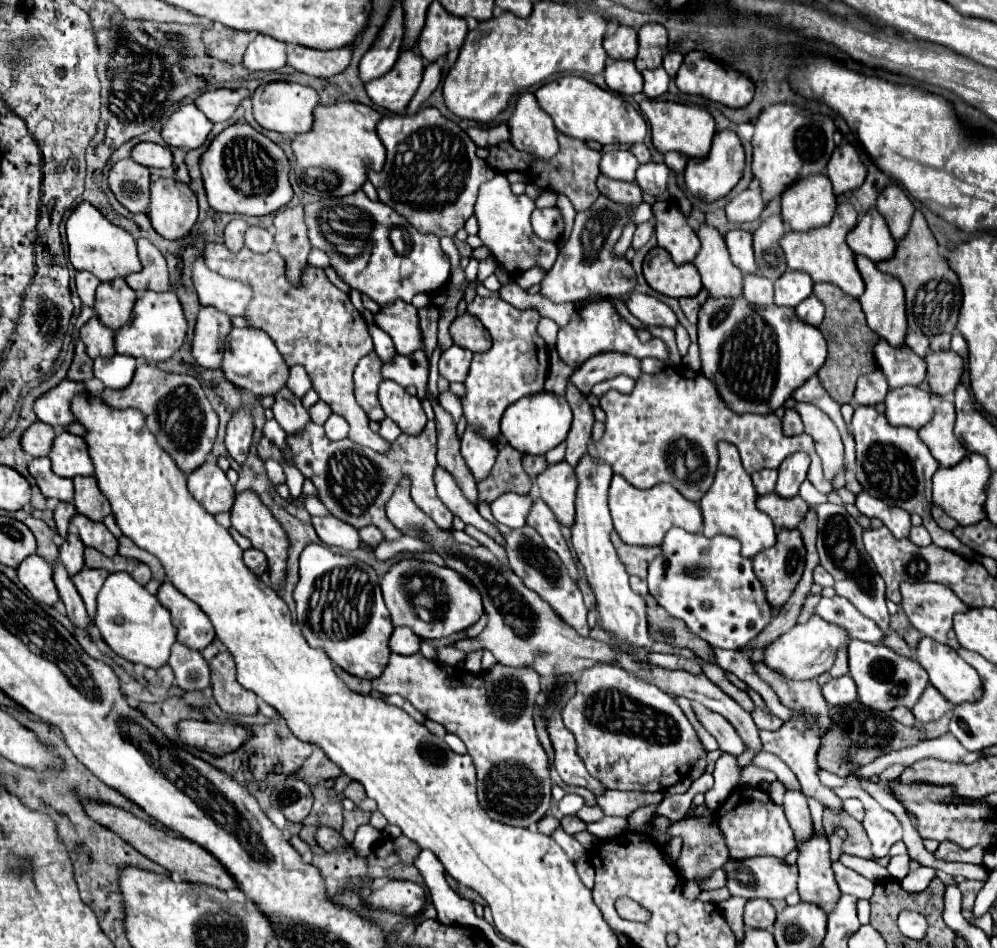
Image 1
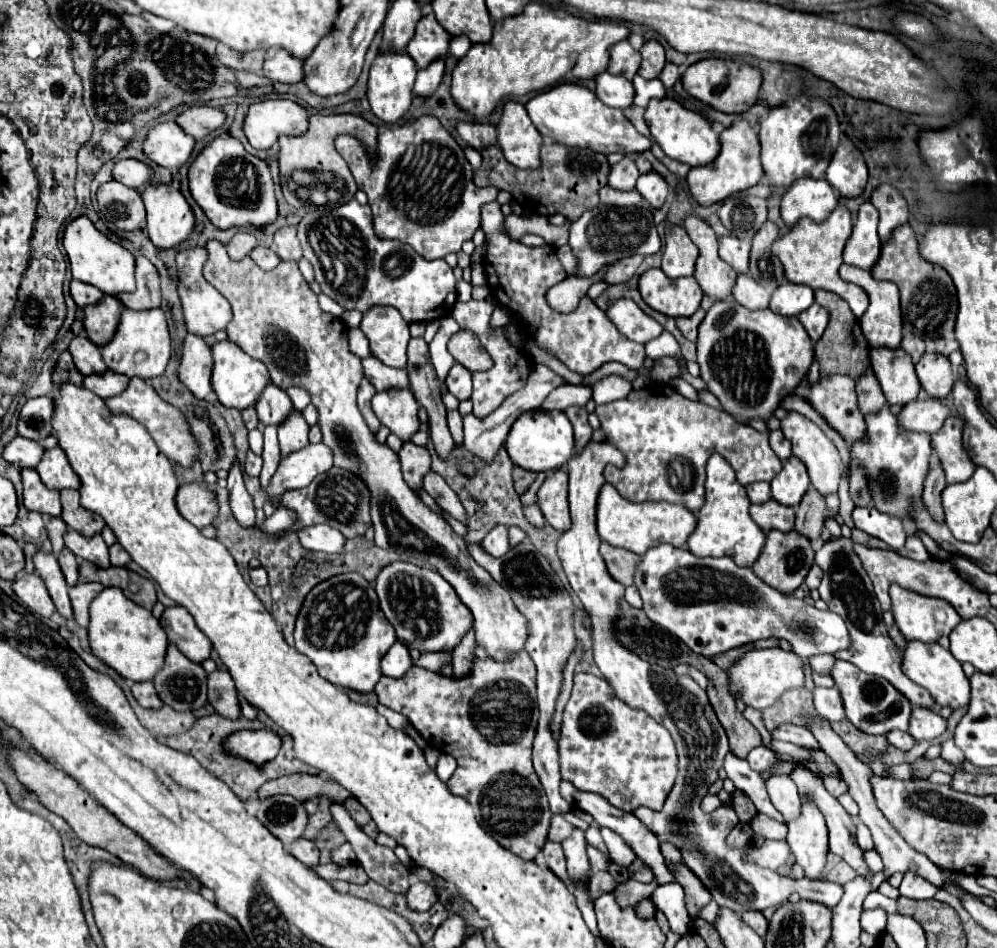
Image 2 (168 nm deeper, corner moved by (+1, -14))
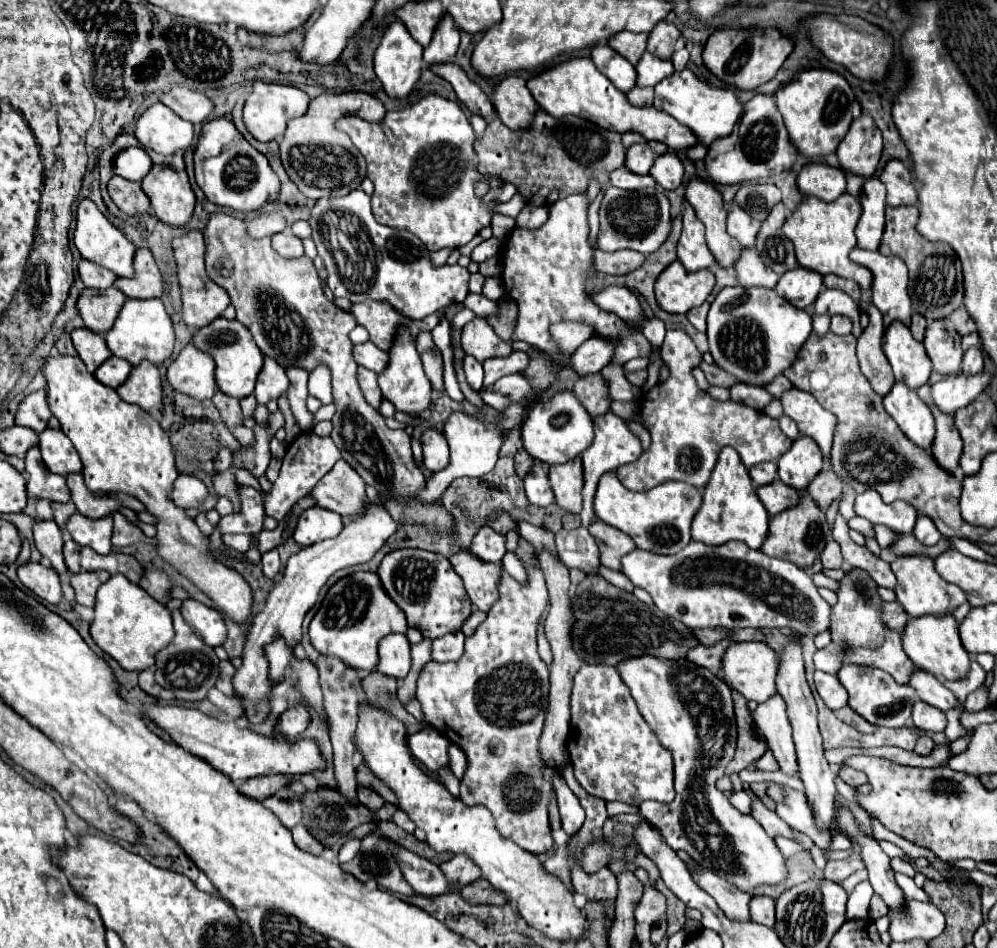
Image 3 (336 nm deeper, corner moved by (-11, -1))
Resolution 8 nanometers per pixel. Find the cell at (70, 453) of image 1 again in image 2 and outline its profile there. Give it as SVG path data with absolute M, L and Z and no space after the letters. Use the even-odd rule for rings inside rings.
M61 448L45 450L43 460L37 466L37 472L47 488L53 490L65 490L65 488L81 488L79 476L71 470L71 464Z

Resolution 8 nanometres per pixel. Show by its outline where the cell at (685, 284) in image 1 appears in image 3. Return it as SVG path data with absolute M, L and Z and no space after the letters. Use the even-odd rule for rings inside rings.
M673 261L655 283L655 297L663 311L667 313L687 313L699 307L707 295L713 291L715 277L711 271L701 269L687 273L681 261Z

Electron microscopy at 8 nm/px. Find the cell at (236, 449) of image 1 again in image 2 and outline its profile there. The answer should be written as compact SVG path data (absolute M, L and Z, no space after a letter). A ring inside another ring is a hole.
M237 460L233 462L233 466L229 470L227 488L231 494L231 512L233 512L235 520L241 526L255 526L256 515L253 498L245 488L243 472Z

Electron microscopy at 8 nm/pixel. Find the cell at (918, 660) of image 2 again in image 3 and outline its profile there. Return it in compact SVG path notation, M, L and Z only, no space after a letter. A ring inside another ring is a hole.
M953 615L911 619L905 625L905 631L903 631L903 651L923 671L927 671L927 673L931 673L935 677L943 677L947 681L963 679L967 675L969 663L971 663L969 653L961 645L959 631L957 631L957 621L955 621Z

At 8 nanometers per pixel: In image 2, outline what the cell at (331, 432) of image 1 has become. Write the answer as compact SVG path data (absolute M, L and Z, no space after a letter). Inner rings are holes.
M323 442L309 444L281 460L269 484L269 494L273 498L279 498L289 488L303 488L317 474L329 470L331 466L333 466L333 450L329 450L329 446L325 446Z

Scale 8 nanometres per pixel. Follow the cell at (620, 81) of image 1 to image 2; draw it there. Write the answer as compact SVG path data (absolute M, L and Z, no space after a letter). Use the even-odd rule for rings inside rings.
M605 72L605 74L601 74L601 78L595 78L595 82L597 82L595 94L599 96L599 100L605 106L619 108L619 110L633 106L635 90L633 90L633 84L627 78L613 76L613 74Z

